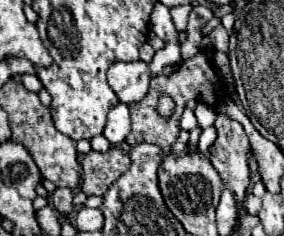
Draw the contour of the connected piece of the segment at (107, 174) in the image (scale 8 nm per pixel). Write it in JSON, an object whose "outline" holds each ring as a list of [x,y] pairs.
{"outline":[[[111,148],[105,154],[91,150],[81,160],[83,168],[81,190],[87,196],[103,196],[103,192],[127,170],[127,164],[129,156],[119,148]]]}

